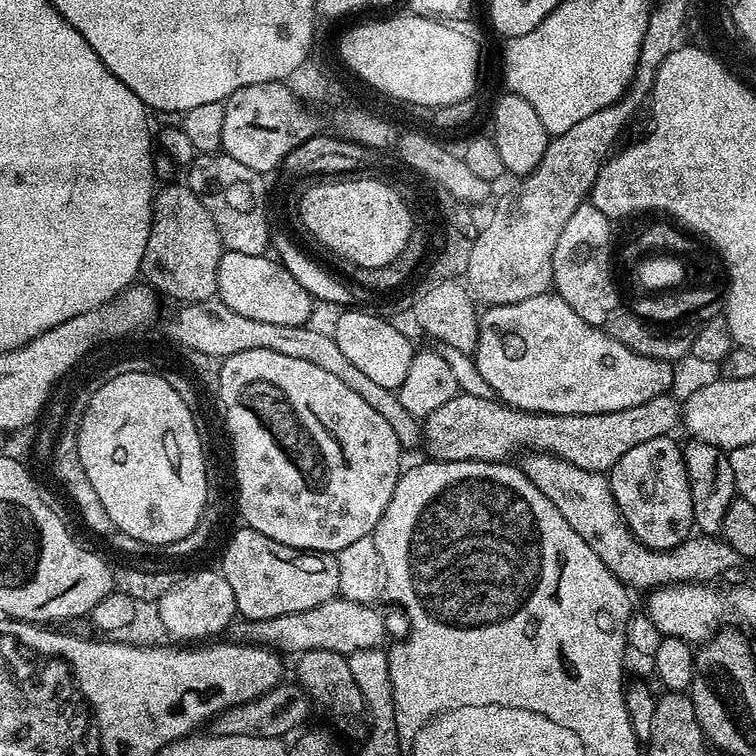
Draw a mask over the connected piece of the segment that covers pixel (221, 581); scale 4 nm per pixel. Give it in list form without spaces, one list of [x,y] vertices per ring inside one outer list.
[[[219,571],[216,572],[192,572],[189,576],[181,575],[176,585],[158,602],[160,608],[160,624],[172,636],[177,636],[180,642],[200,642],[205,638],[216,638],[220,631],[227,629],[237,619],[238,613],[234,602],[234,590],[230,590],[230,582]]]

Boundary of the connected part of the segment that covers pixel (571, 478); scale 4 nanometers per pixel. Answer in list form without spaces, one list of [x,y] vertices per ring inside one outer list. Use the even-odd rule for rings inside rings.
[[[529,451],[520,458],[520,471],[534,482],[534,486],[538,486],[538,490],[542,490],[546,498],[550,498],[550,502],[554,502],[558,514],[562,514],[562,518],[570,522],[574,534],[578,534],[578,538],[582,538],[582,542],[586,542],[586,546],[590,546],[590,550],[594,550],[594,554],[602,558],[613,576],[617,576],[620,583],[629,589],[655,590],[677,584],[712,582],[715,576],[722,575],[727,568],[736,568],[742,564],[741,556],[731,546],[706,535],[701,535],[700,540],[684,540],[677,548],[647,548],[628,529],[607,475],[582,470],[582,466],[574,466],[569,460],[563,460],[549,452]]]

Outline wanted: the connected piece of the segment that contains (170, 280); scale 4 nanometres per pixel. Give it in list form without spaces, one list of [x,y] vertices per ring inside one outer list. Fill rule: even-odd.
[[[168,182],[157,191],[156,200],[152,204],[152,229],[146,242],[144,257],[140,263],[140,270],[145,280],[157,293],[165,292],[179,302],[203,302],[213,299],[217,295],[216,275],[220,265],[220,257],[226,249],[220,241],[220,231],[210,218],[210,210],[202,206],[195,192],[188,189],[187,183]]]

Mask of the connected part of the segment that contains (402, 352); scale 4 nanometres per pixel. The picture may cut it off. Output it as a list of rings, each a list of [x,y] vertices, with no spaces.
[[[352,310],[341,311],[344,313],[336,320],[334,335],[338,342],[338,350],[342,350],[342,354],[346,354],[346,358],[350,358],[350,362],[354,362],[354,366],[358,366],[358,370],[362,370],[366,378],[370,378],[370,382],[378,382],[378,386],[399,390],[402,382],[406,382],[406,374],[410,374],[410,362],[414,355],[414,347],[412,348],[411,342],[407,340],[409,337],[391,319],[375,316],[371,310],[348,311]]]

